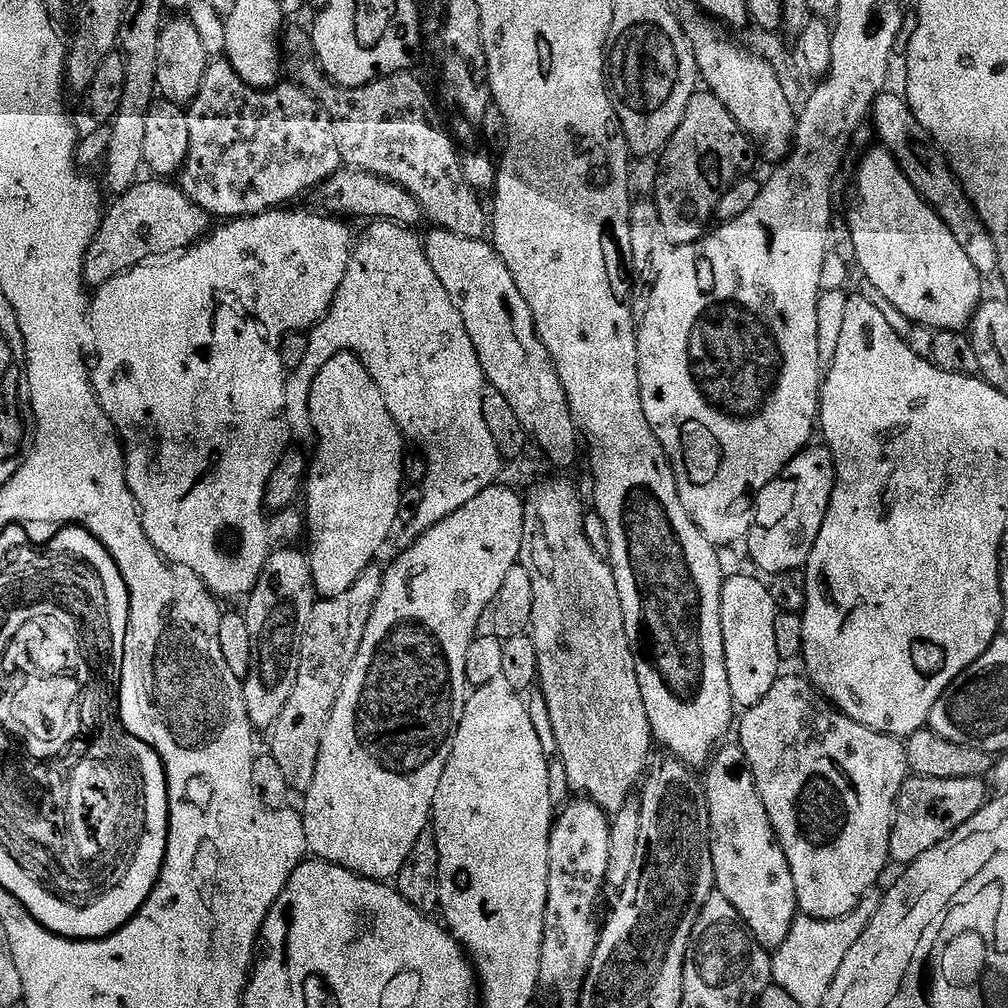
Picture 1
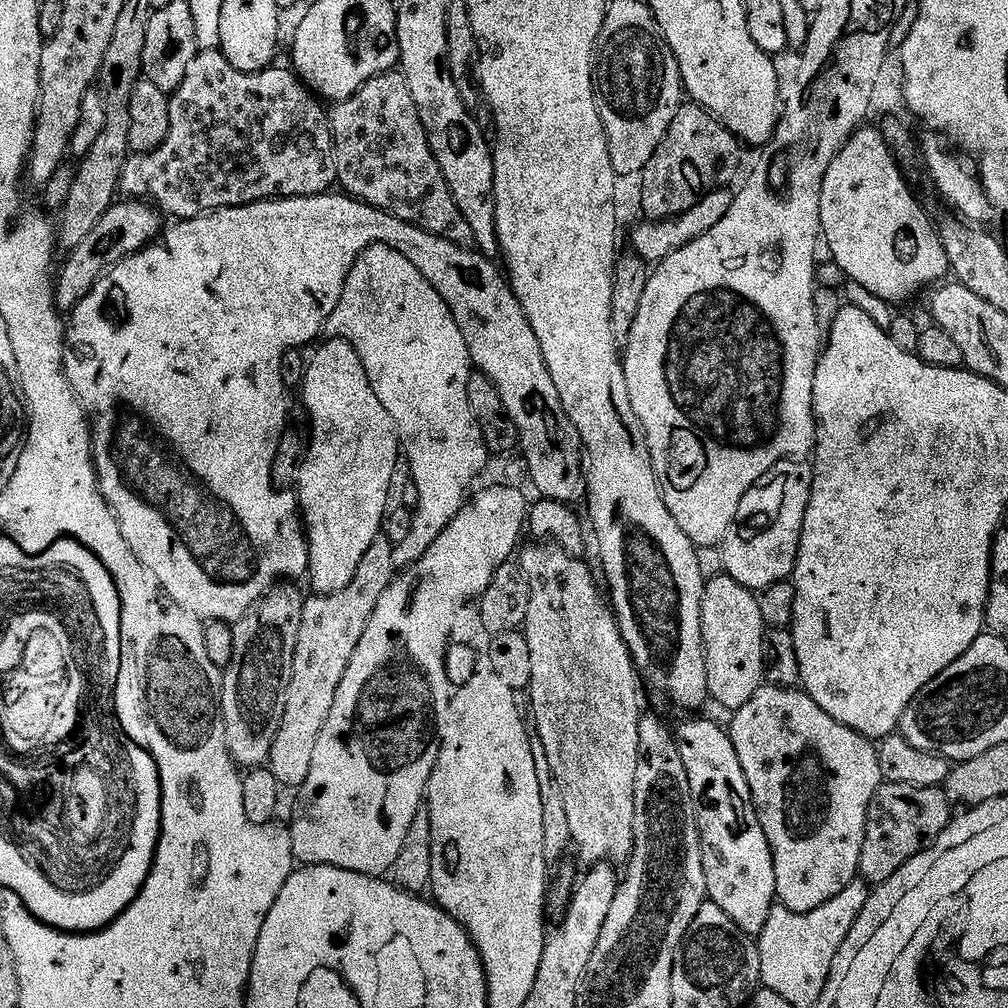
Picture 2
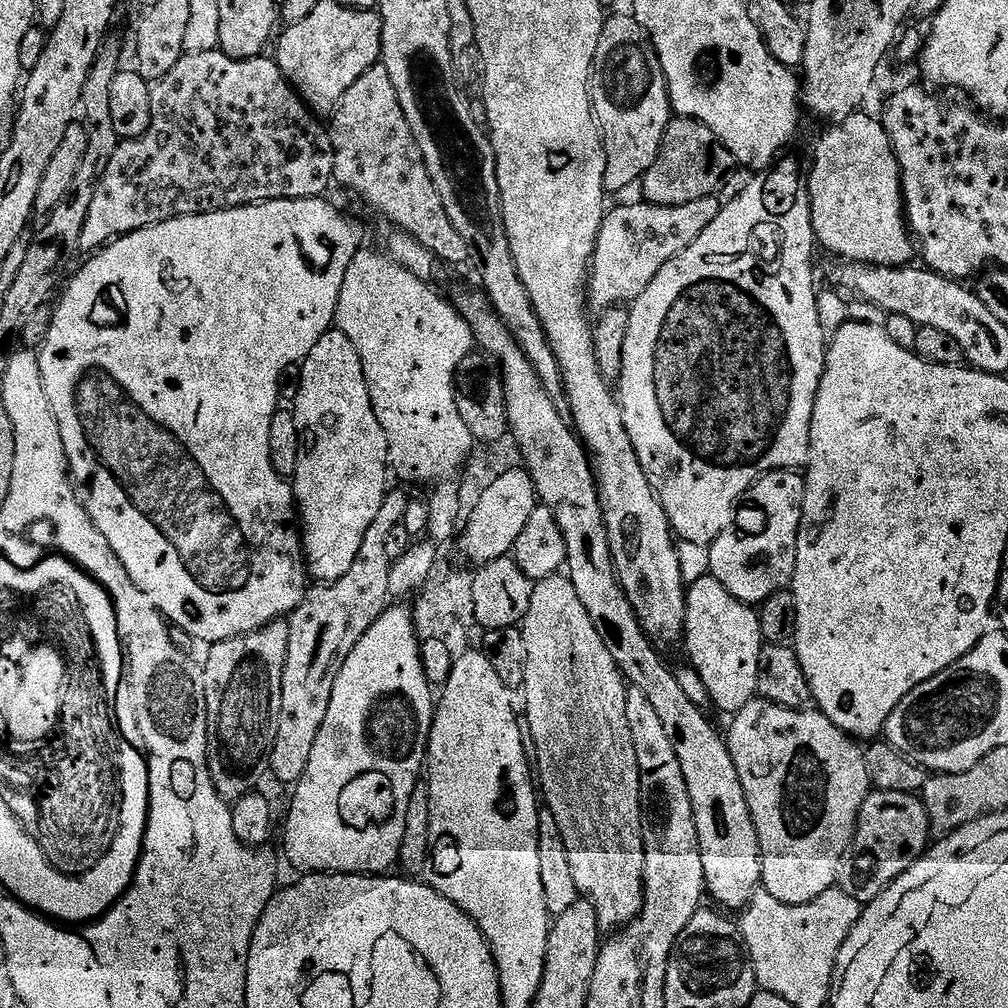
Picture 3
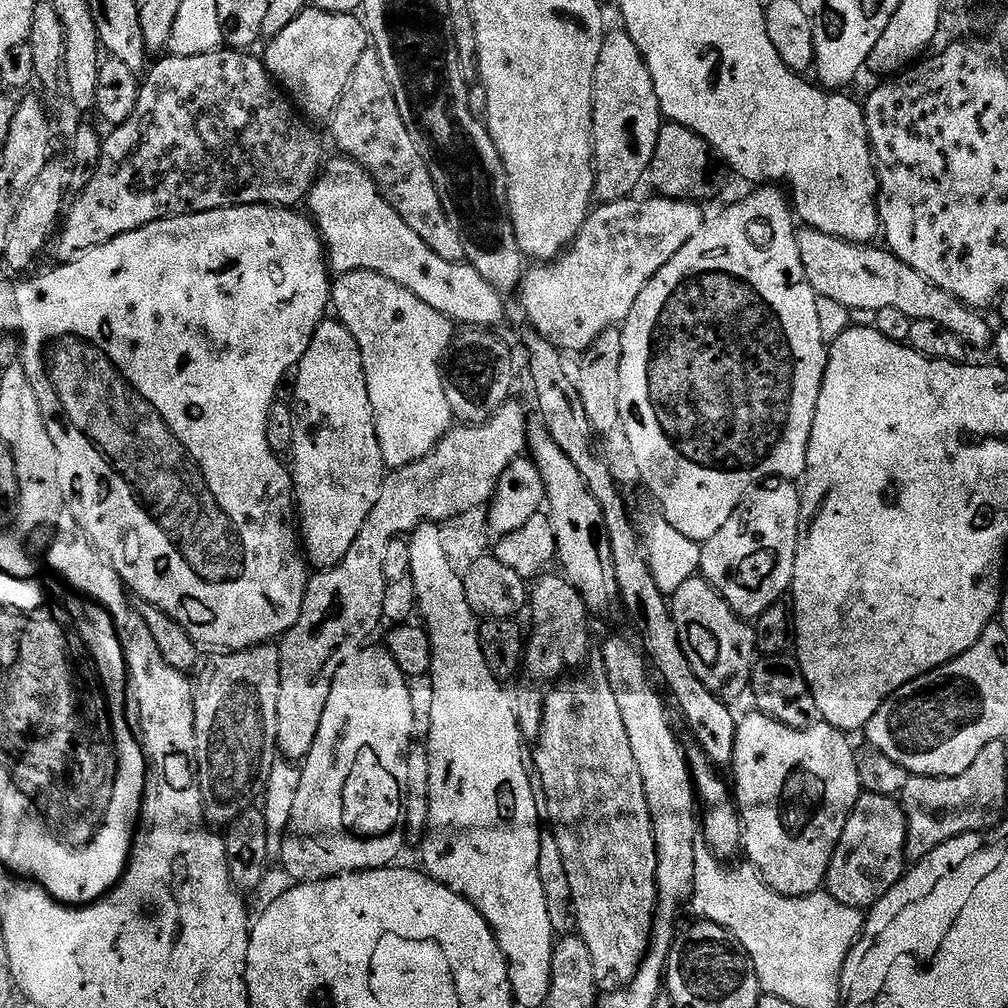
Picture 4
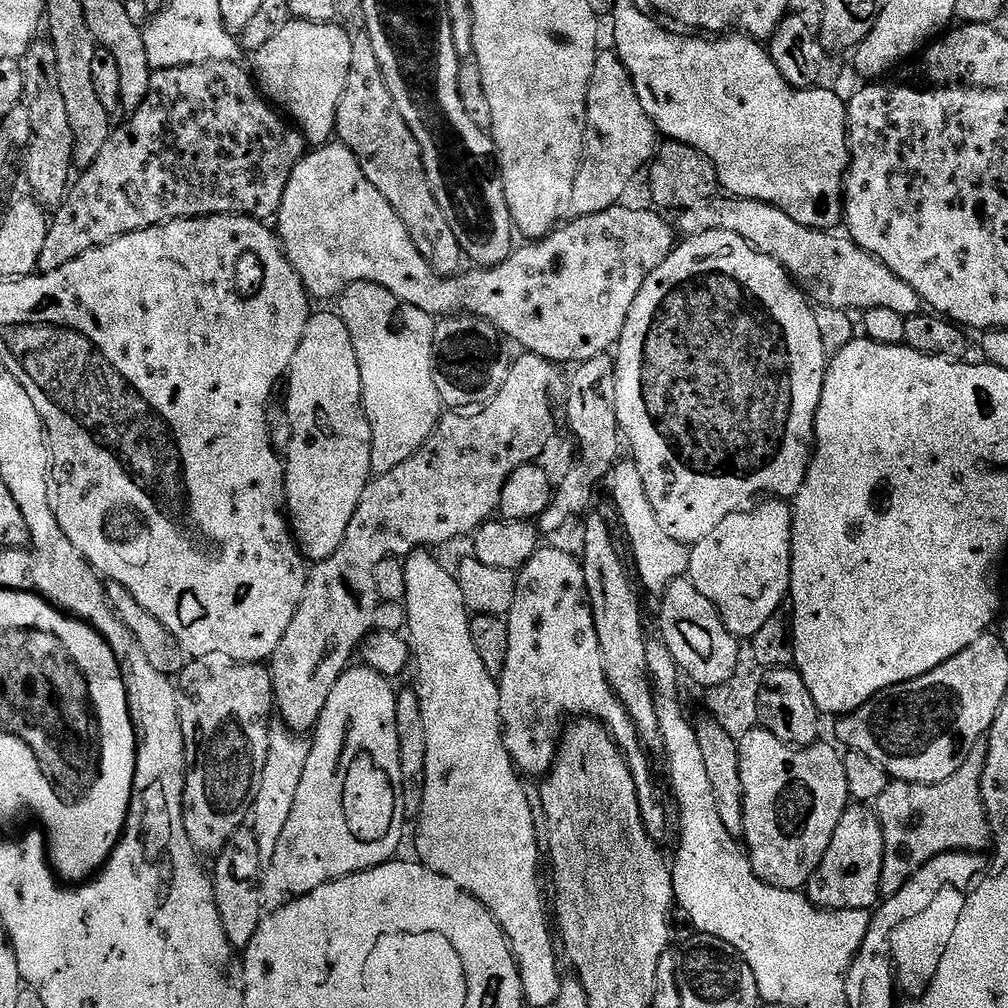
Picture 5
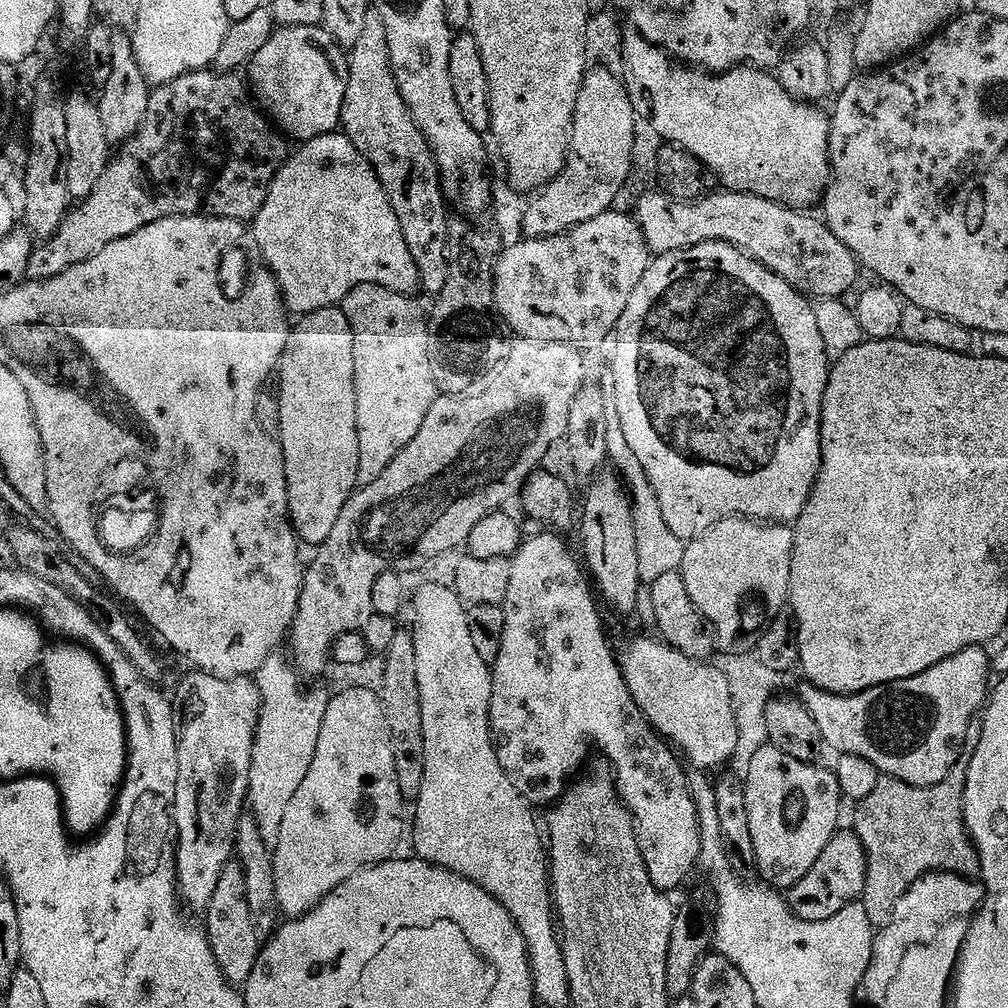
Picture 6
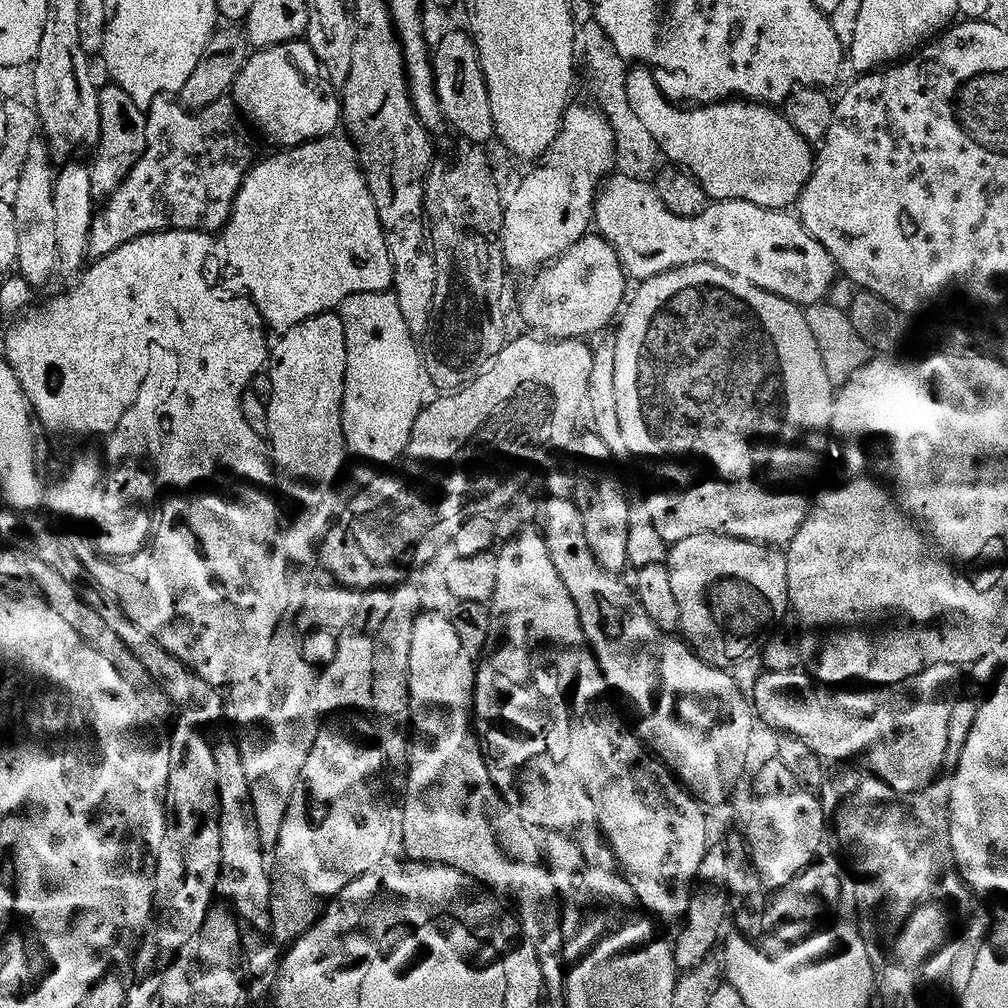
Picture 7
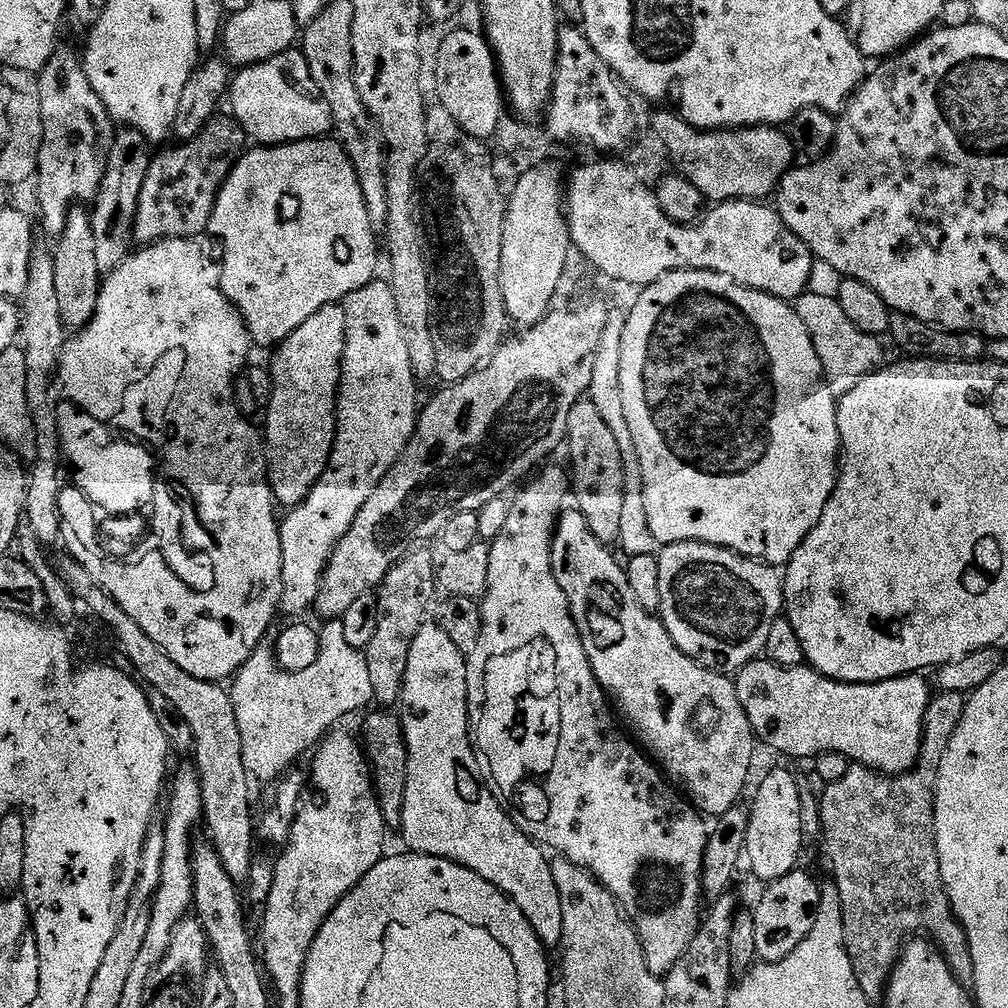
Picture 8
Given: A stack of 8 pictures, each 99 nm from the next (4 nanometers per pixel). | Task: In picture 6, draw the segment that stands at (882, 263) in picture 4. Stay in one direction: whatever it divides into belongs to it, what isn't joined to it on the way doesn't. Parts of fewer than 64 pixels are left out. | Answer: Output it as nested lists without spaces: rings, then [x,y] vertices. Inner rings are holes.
[[[719,191],[713,196],[708,194],[691,202],[674,201],[670,196],[660,192],[644,197],[639,202],[636,212],[634,211],[634,216],[643,230],[649,249],[657,255],[665,256],[679,254],[688,248],[696,248],[705,243],[732,244],[745,256],[752,257],[782,277],[797,292],[825,300],[847,297],[846,294],[855,286],[856,279],[862,276],[856,255],[842,242],[838,242],[838,238],[830,231],[827,224],[817,217],[816,221],[807,211],[787,208],[785,204],[776,204],[761,196],[751,196],[749,192]]]

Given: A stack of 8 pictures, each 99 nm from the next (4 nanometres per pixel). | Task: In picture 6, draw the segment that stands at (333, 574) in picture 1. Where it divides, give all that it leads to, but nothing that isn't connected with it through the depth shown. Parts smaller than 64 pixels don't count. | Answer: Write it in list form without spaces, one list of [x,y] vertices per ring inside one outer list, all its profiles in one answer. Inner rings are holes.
[[[339,307],[323,308],[317,312],[309,312],[303,317],[300,325],[291,329],[288,337],[288,349],[284,351],[283,358],[280,359],[278,369],[278,380],[280,376],[280,392],[278,399],[280,402],[280,427],[278,429],[278,443],[284,452],[284,465],[286,466],[286,490],[288,491],[288,514],[295,528],[297,537],[305,545],[313,544],[319,546],[330,538],[330,530],[334,530],[334,524],[342,514],[346,502],[352,497],[353,492],[357,491],[358,483],[356,479],[361,479],[362,473],[358,470],[360,461],[360,439],[358,430],[360,422],[356,419],[356,371],[354,370],[354,334],[346,314]]]

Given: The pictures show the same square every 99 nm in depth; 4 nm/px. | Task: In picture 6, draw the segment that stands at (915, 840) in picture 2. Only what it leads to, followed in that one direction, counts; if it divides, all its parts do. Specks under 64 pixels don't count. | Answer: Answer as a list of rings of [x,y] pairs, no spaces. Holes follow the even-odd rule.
[[[837,831],[831,842],[822,850],[818,862],[800,882],[787,889],[786,899],[793,914],[806,922],[822,922],[834,918],[838,910],[857,903],[864,895],[868,856],[855,831]]]

